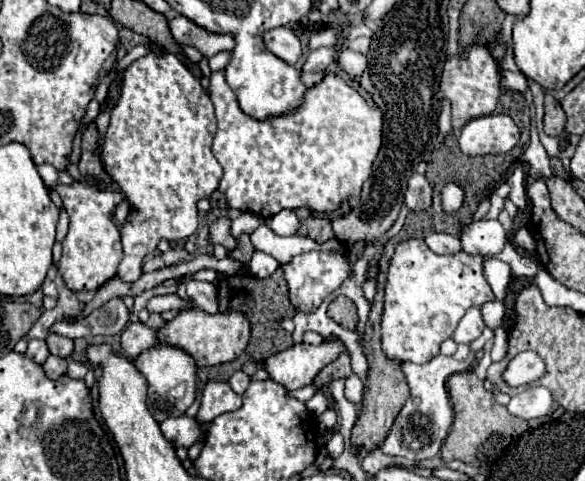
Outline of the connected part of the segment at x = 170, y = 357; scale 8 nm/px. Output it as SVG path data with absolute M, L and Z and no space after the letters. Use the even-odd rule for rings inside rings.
M159 346L159 348L149 348L145 352L141 352L135 360L133 360L135 368L147 378L149 382L149 390L147 390L147 408L151 412L151 416L161 424L167 418L175 418L175 416L183 416L185 410L193 404L195 400L195 392L197 392L197 366L193 362L191 356L187 356L183 350L179 348L171 348L171 346ZM179 384L185 386L185 394L181 398L173 398L171 390L177 388Z

